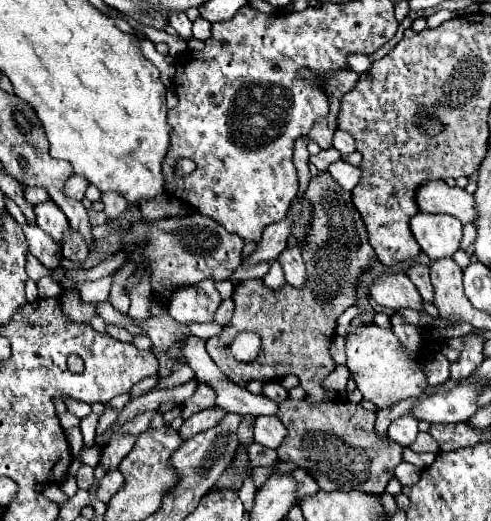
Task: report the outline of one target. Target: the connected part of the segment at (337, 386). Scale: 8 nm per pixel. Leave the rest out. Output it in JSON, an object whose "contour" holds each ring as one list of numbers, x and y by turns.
{"contour":[[341,365,341,367,335,367,335,371,329,373,329,377,325,377,321,385,323,385,323,389,331,389,331,391,341,393,341,391,345,391,347,379,349,379,349,369,345,369]]}

